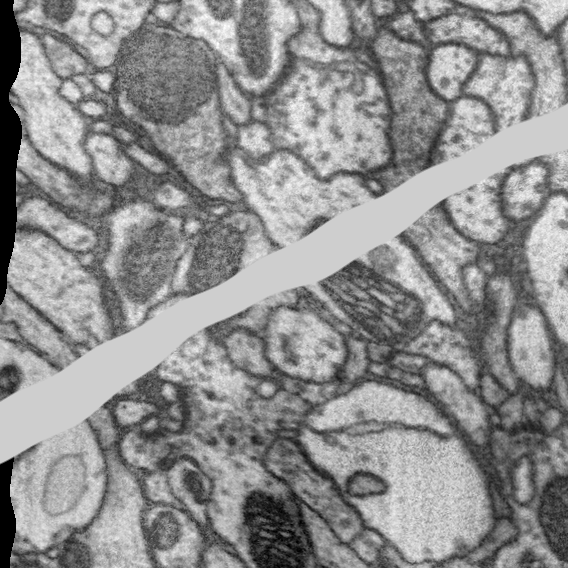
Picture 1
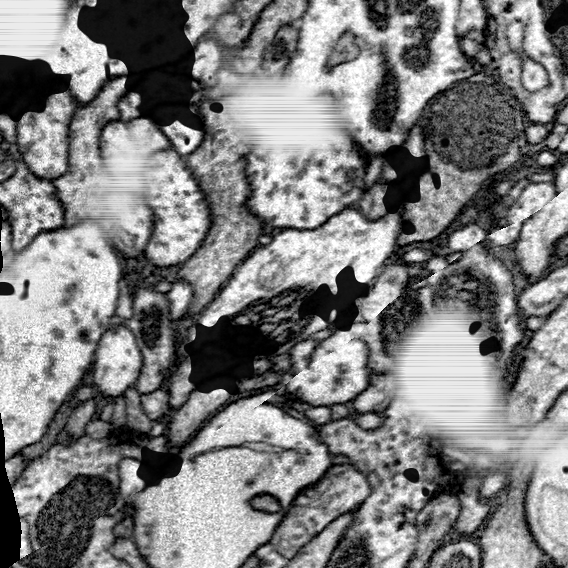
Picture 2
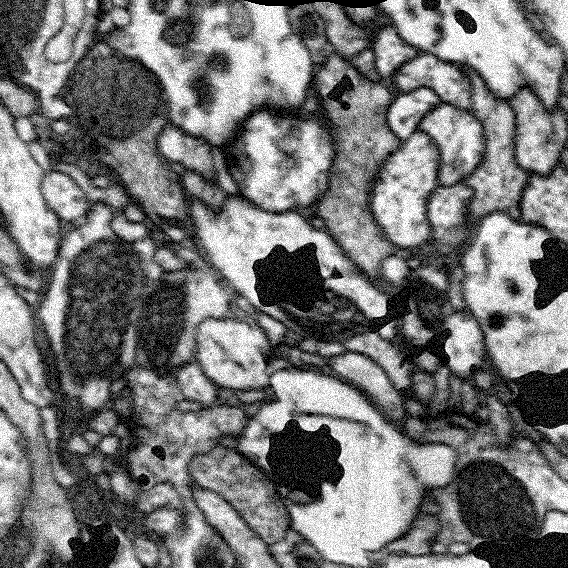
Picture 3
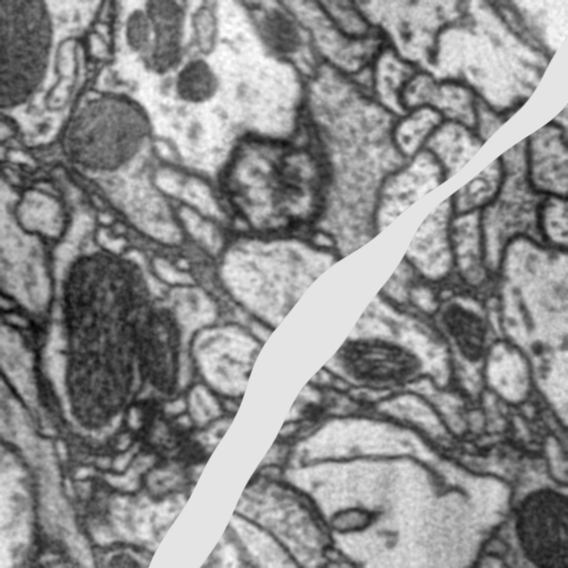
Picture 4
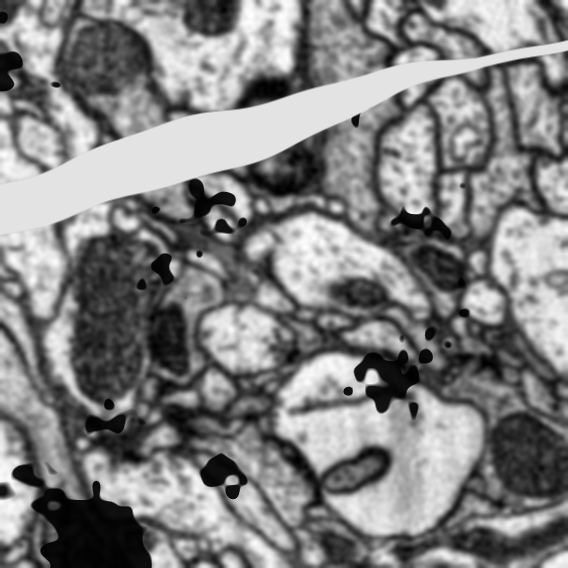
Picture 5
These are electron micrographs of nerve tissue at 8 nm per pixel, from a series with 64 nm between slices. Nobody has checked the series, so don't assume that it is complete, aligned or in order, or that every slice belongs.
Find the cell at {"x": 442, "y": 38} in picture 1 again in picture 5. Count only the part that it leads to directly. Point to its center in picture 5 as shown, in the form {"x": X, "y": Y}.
{"x": 456, "y": 47}

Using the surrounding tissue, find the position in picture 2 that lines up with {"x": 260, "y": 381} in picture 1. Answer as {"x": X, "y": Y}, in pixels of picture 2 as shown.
{"x": 367, "y": 412}

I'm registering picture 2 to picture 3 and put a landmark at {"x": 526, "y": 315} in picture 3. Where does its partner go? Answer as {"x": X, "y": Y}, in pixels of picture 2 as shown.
{"x": 53, "y": 326}

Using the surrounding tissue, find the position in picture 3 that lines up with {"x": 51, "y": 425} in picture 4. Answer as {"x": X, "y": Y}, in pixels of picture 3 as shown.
{"x": 38, "y": 395}

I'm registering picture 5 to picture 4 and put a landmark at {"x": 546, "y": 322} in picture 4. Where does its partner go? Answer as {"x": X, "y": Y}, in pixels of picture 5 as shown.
{"x": 531, "y": 269}

